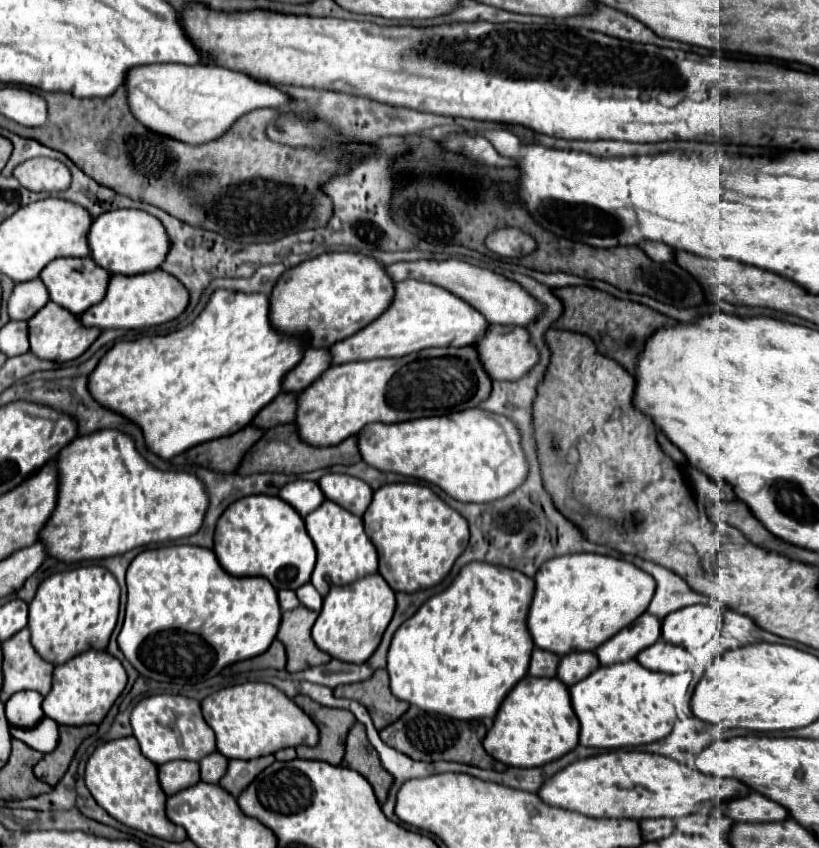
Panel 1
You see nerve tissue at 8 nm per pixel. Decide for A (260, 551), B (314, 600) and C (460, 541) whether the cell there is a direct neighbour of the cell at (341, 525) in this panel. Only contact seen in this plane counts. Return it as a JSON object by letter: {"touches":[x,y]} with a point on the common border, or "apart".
{"A":{"touches":[314,547]},"B":{"touches":[316,589]},"C":{"touches":[371,542]}}

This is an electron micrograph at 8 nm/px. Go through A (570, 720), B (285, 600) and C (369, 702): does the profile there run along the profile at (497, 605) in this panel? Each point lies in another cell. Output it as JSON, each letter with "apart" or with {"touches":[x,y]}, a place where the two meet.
{"A":{"touches":[506,695]},"B":"apart","C":{"touches":[392,692]}}

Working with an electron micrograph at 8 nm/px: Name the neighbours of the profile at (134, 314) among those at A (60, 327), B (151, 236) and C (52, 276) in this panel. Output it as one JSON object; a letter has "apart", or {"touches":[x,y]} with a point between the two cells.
{"A":{"touches":[87,325]},"B":{"touches":[135,273]},"C":{"touches":[100,300]}}

